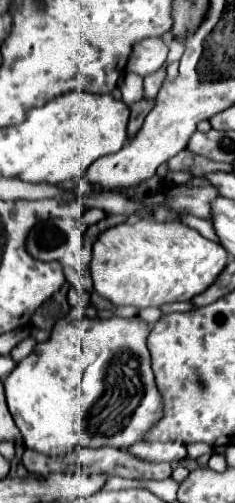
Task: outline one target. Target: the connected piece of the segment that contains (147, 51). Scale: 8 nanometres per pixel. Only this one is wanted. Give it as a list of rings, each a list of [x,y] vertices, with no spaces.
[[[150,37],[150,39],[144,39],[138,45],[134,45],[134,51],[130,55],[126,69],[140,77],[156,73],[164,65],[164,49],[160,53],[158,47],[164,47],[164,41],[158,37]]]

